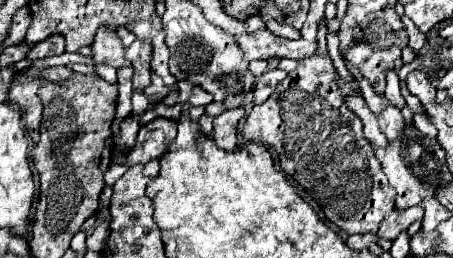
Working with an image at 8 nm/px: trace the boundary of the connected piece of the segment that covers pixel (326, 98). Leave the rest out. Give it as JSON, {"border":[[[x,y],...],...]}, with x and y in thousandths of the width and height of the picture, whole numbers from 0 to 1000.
{"border":[[[717,78],[704,85],[700,109],[700,171],[704,202],[678,233],[660,233],[656,264],[634,287],[625,318],[616,318],[603,364],[572,411],[558,411],[554,442],[536,488],[536,543],[541,550],[572,550],[603,581],[616,612],[620,659],[638,674],[713,814],[717,845],[735,860],[744,884],[762,891],[766,907],[828,907],[832,922],[872,930],[885,899],[894,899],[912,860],[934,853],[934,806],[876,806],[872,798],[872,736],[859,721],[837,620],[828,612],[823,566],[801,535],[801,481],[797,465],[766,419],[757,388],[757,357],[748,357],[748,326],[740,326],[740,264],[722,209],[717,178],[722,101]]]}

